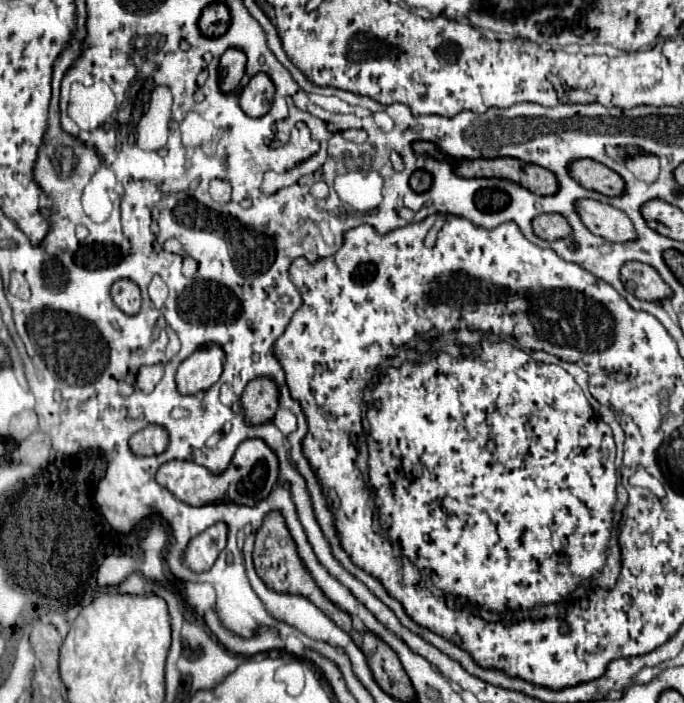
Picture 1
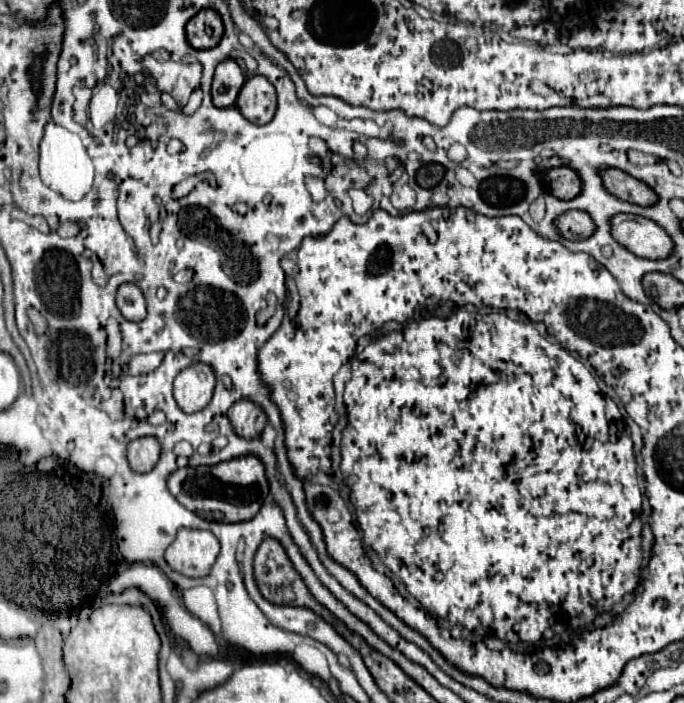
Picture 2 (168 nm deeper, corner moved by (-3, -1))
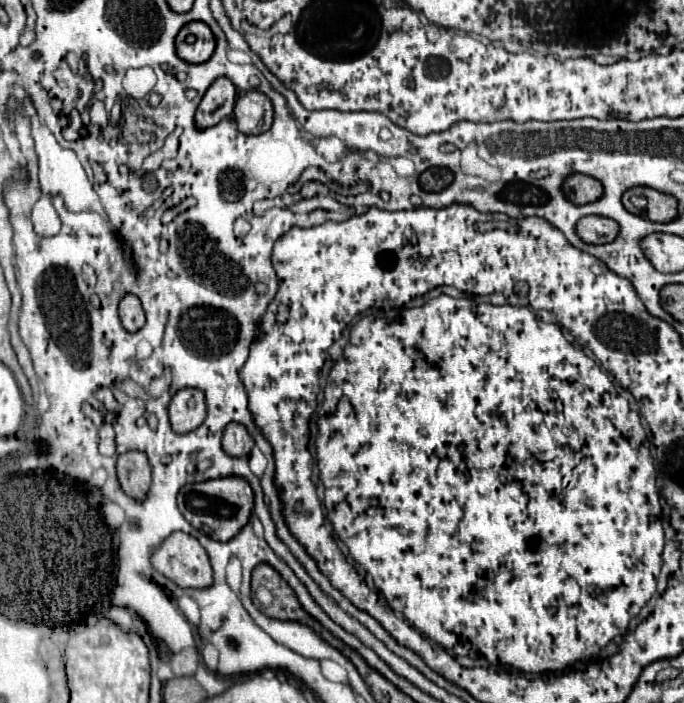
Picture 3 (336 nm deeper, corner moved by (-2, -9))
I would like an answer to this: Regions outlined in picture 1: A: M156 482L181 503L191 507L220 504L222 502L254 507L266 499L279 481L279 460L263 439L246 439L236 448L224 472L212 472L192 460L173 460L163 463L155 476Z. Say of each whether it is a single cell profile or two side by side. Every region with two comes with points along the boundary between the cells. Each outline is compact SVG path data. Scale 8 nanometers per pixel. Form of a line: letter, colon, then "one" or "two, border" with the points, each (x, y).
A: one

